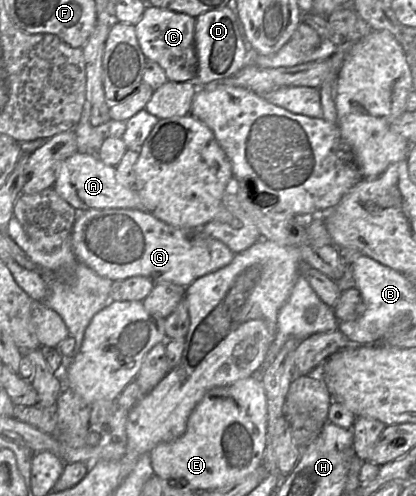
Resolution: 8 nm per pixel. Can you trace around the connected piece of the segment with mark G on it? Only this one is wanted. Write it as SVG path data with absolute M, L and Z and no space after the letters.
M142 209L79 211L70 237L77 261L112 281L145 276L154 283L170 282L187 288L198 278L225 267L235 256L202 228L174 227Z

